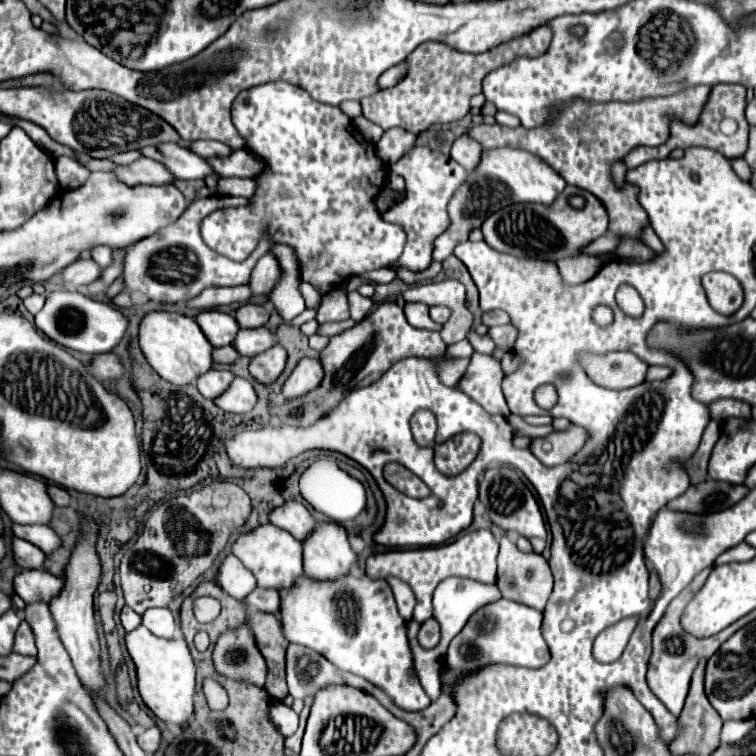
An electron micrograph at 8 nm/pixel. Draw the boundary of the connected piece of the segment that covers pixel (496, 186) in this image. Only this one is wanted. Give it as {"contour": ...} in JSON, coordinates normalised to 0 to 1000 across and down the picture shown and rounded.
{"contour":[[[655,196],[642,198],[636,204],[634,217],[628,225],[618,233],[618,238],[604,249],[594,267],[594,302],[578,312],[573,344],[586,347],[591,339],[599,336],[599,328],[615,317],[620,317],[620,310],[626,302],[634,302],[647,283],[657,280],[660,275],[668,275],[673,270],[684,267],[710,267],[710,270],[729,270],[742,254],[750,241],[716,209],[708,204],[700,204],[694,198],[681,196]]]}

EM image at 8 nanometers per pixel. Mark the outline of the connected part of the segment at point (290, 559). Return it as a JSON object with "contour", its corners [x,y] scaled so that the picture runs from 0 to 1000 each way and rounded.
{"contour":[[[345,693],[324,706],[319,706],[308,722],[306,730],[324,746],[327,754],[335,757],[343,775],[348,778],[382,778],[390,765],[401,759],[401,735],[398,735],[398,717],[390,714],[382,704],[361,696],[361,693]]]}

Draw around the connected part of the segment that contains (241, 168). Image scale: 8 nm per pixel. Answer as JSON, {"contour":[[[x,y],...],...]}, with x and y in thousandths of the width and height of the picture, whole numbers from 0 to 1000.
{"contour":[[[308,198],[303,209],[276,209],[276,220],[292,233],[316,233],[316,235],[337,235],[343,233],[351,220],[343,206],[332,204],[329,198]]]}

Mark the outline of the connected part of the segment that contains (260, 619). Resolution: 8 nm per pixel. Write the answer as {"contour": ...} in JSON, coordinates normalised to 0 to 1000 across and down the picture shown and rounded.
{"contour":[[[335,810],[327,812],[327,825],[337,841],[337,852],[353,876],[351,913],[358,923],[374,926],[380,921],[377,905],[377,857],[382,849],[372,836],[372,823],[364,812]]]}

